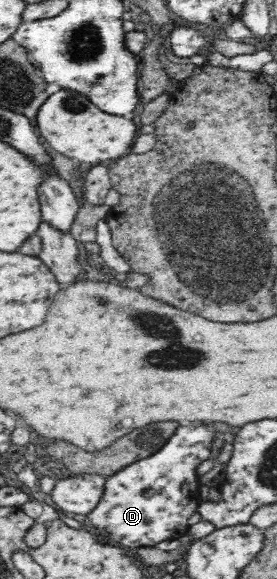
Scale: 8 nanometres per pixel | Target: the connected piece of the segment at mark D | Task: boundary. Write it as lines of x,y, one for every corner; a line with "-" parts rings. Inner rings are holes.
187,424
176,427
167,442
147,458
109,477
106,494
95,510
87,515
92,529
105,533
123,547
156,546
159,542
178,540
188,533
188,520
203,502
203,488
197,468
213,456
215,438
229,424
-
151,492
153,496
145,496

